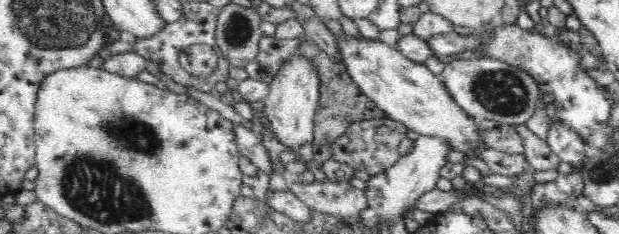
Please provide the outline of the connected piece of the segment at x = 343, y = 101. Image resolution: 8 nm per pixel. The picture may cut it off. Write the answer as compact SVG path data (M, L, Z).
M305 34L298 37L298 47L295 55L303 57L313 64L319 81L318 111L314 119L314 141L316 145L330 146L334 141L344 135L344 132L358 121L368 121L378 118L388 118L388 114L382 111L376 104L351 80L343 69L343 65L334 61L334 58L321 50L317 44L306 39Z

